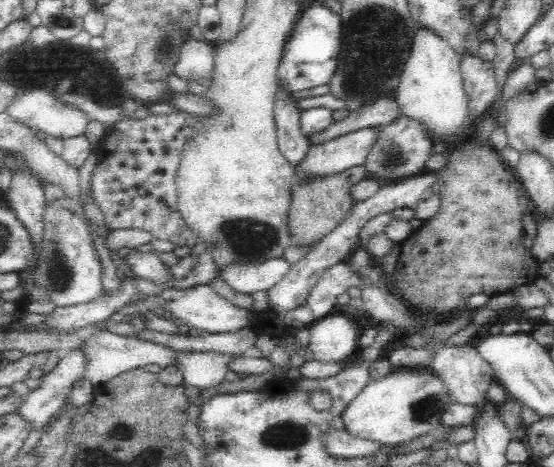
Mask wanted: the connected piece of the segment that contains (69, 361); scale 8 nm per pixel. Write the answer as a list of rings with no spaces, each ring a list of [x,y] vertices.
[[[75,349],[66,354],[52,372],[41,377],[40,386],[25,396],[16,413],[28,422],[31,430],[42,428],[66,404],[71,387],[85,377],[84,372],[84,353]]]

